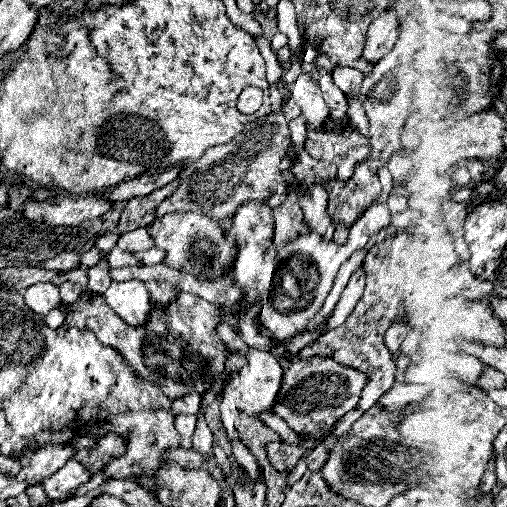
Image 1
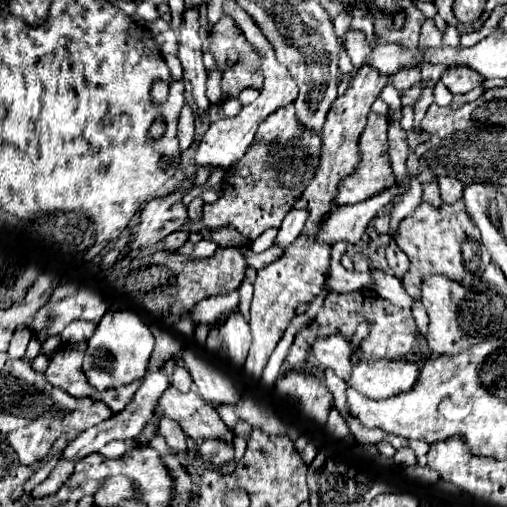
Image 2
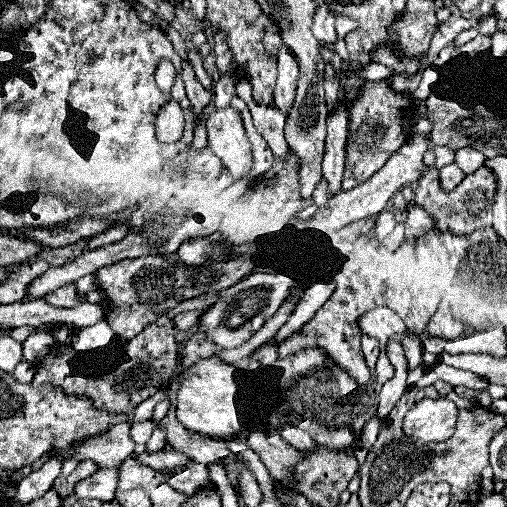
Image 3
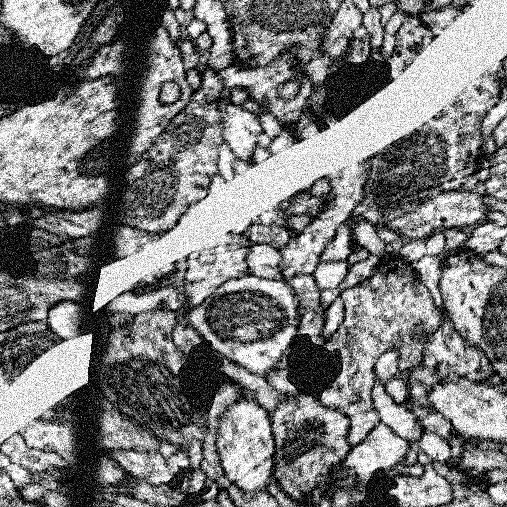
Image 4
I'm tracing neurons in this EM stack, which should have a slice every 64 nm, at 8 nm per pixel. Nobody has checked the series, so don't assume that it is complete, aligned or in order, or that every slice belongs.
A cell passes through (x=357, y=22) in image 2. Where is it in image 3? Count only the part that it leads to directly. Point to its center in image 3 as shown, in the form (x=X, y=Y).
(x=343, y=26)

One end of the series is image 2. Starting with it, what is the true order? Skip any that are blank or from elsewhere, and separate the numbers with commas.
2, 3, 1, 4

